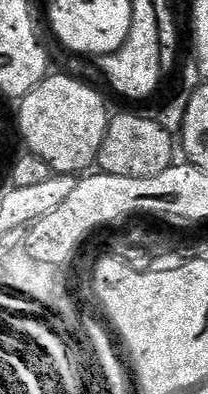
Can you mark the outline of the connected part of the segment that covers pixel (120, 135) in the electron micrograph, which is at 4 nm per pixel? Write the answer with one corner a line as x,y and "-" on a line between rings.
119,113
110,118
105,131
105,143
101,143
98,168
109,175
125,175
125,179
149,179
149,175
161,175
176,160
177,141
165,131
154,116
142,117
139,113

